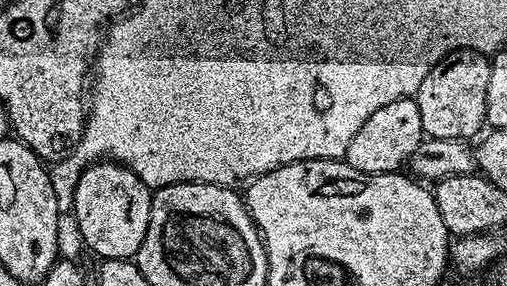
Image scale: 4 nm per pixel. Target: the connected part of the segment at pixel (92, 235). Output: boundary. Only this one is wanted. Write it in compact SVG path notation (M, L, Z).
M112 161L89 163L78 175L73 187L73 219L82 241L102 260L133 259L147 233L153 200L150 187L131 169Z

